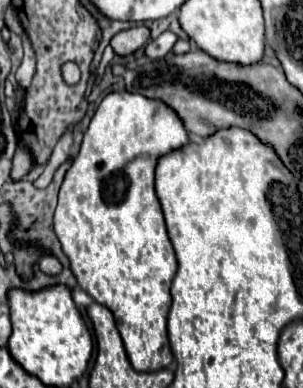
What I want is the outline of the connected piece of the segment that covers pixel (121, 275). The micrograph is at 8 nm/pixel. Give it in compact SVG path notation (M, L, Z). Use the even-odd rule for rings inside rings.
M130 92L108 94L84 134L74 164L66 172L54 212L54 232L70 260L70 268L80 288L114 314L128 360L138 372L154 372L172 364L166 318L172 304L170 284L176 274L176 258L154 192L154 166L160 156L182 148L186 142L188 132L164 102Z

